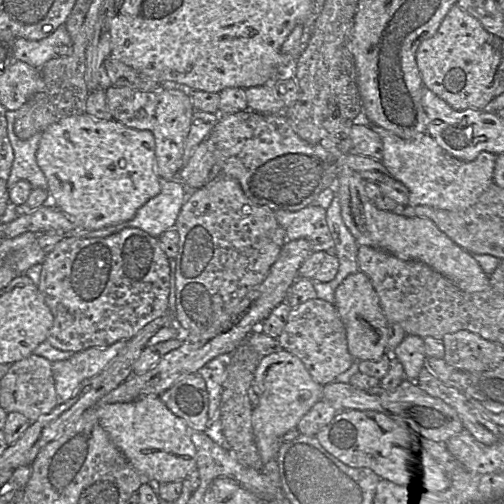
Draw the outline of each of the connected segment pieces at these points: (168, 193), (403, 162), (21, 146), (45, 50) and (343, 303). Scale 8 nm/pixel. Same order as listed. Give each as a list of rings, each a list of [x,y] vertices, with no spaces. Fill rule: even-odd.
[[[178,177],[162,180],[161,192],[140,207],[131,220],[97,230],[83,231],[82,236],[104,238],[132,227],[139,228],[155,238],[160,238],[164,232],[175,227],[187,195],[188,189]]]
[[[370,125],[380,136],[383,154],[380,159],[390,176],[403,183],[409,190],[408,206],[426,205],[437,209],[461,210],[478,200],[481,194],[493,183],[493,173],[497,155],[483,151],[472,161],[462,161],[443,150],[427,133],[414,139],[403,139],[382,127]]]
[[[7,110],[7,135],[14,151],[14,161],[7,180],[8,191],[19,180],[27,180],[32,188],[48,189],[47,179],[36,161],[36,152],[42,133],[37,133],[29,139],[20,139],[14,131],[16,111]]]
[[[65,24],[60,25],[54,32],[40,40],[16,38],[14,60],[40,69],[47,61],[57,57],[56,48],[60,45],[71,46],[71,38]]]
[[[359,270],[356,273],[353,273],[353,274],[350,274],[349,276],[347,276],[335,290],[335,301],[333,304],[336,307],[338,314],[345,326],[348,351],[356,361],[366,361],[366,360],[377,361],[377,360],[380,360],[386,353],[392,354],[392,353],[388,352],[388,324],[389,323],[380,306],[379,297],[378,297],[370,279],[367,277],[367,275],[365,273],[363,273]]]

